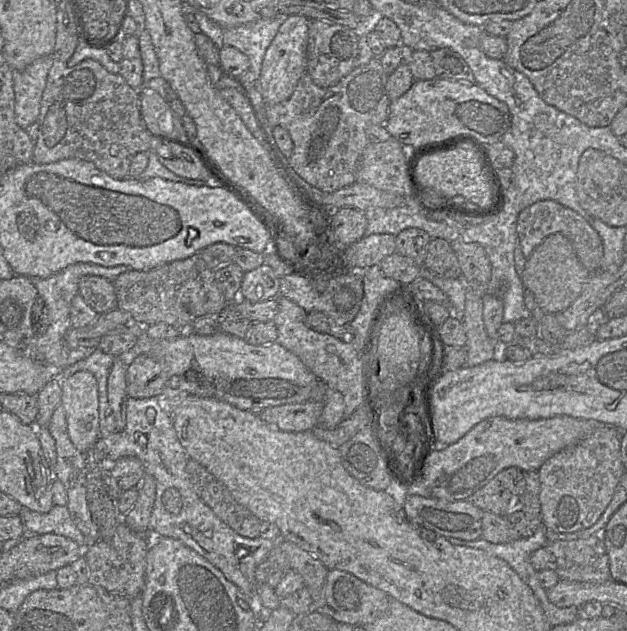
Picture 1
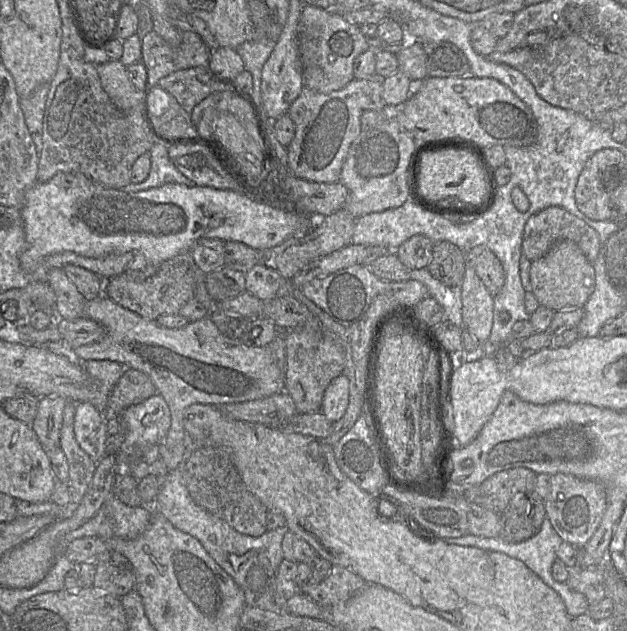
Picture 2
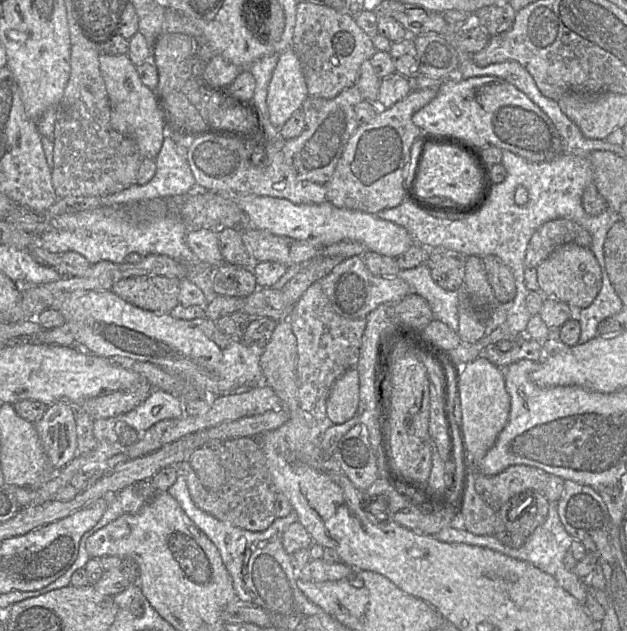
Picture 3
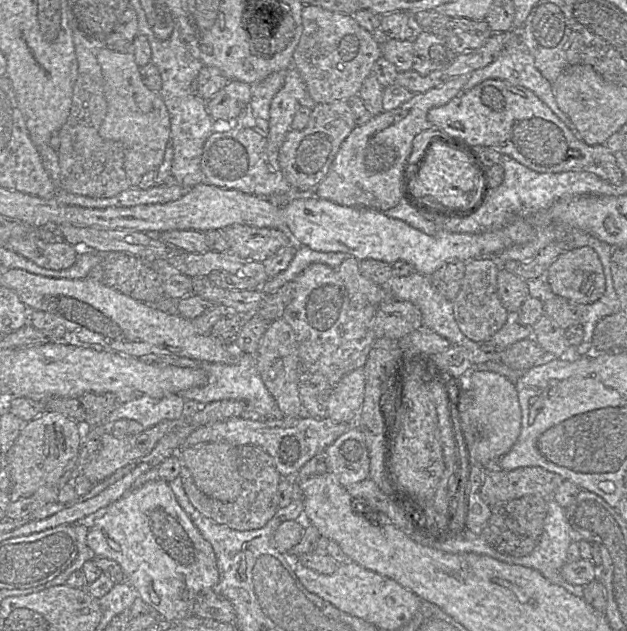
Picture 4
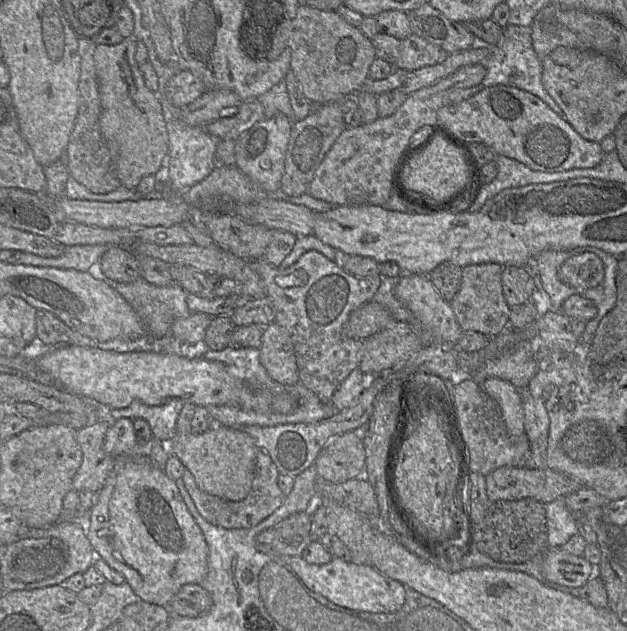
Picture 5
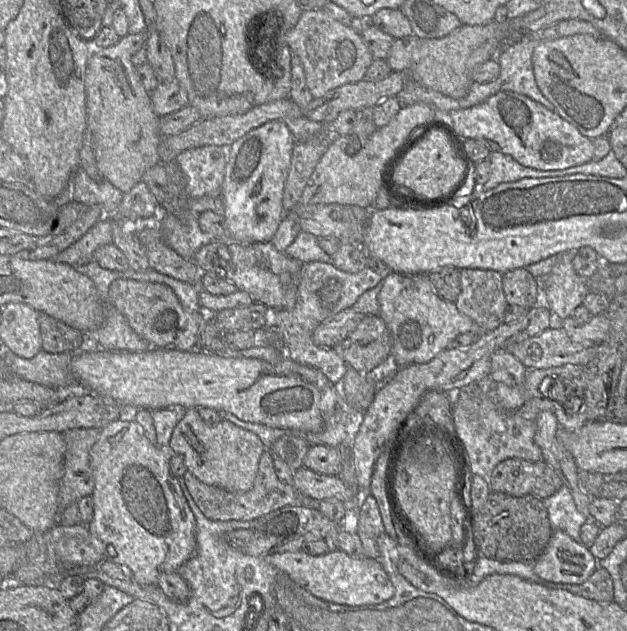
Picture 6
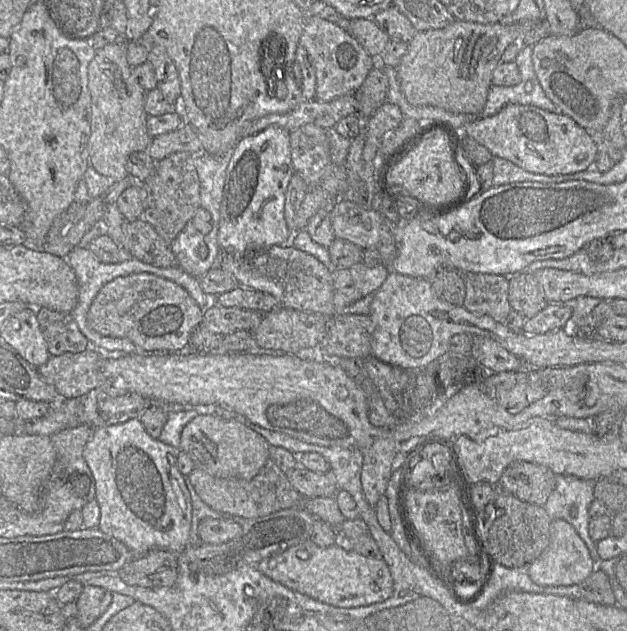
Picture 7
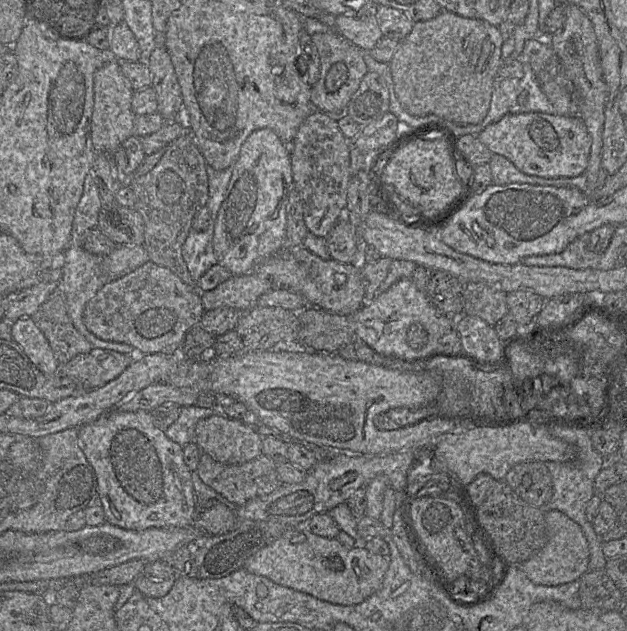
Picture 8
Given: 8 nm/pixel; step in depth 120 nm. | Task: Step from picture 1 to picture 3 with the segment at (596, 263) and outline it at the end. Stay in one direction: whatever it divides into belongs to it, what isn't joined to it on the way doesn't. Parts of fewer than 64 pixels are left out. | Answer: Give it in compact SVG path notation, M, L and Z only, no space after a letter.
M560 218L544 223L529 241L524 267L537 268L557 247L566 243L590 247L592 238L585 228L568 219Z

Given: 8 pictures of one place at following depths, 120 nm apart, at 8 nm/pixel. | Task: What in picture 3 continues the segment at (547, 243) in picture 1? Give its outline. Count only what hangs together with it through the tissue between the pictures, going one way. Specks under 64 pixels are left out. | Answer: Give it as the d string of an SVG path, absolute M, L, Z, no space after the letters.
M566 243L557 247L536 268L540 292L568 304L574 310L586 308L595 300L602 286L600 265L590 247Z

